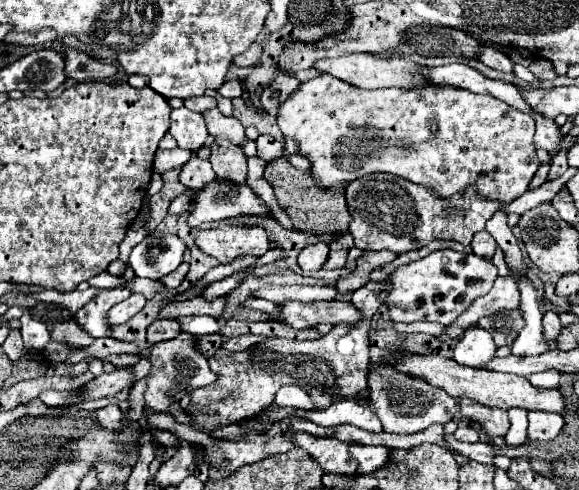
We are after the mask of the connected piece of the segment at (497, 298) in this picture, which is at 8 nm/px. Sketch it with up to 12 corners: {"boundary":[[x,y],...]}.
{"boundary":[[497,278],[441,336],[457,340],[479,318],[519,308],[515,280]]}

